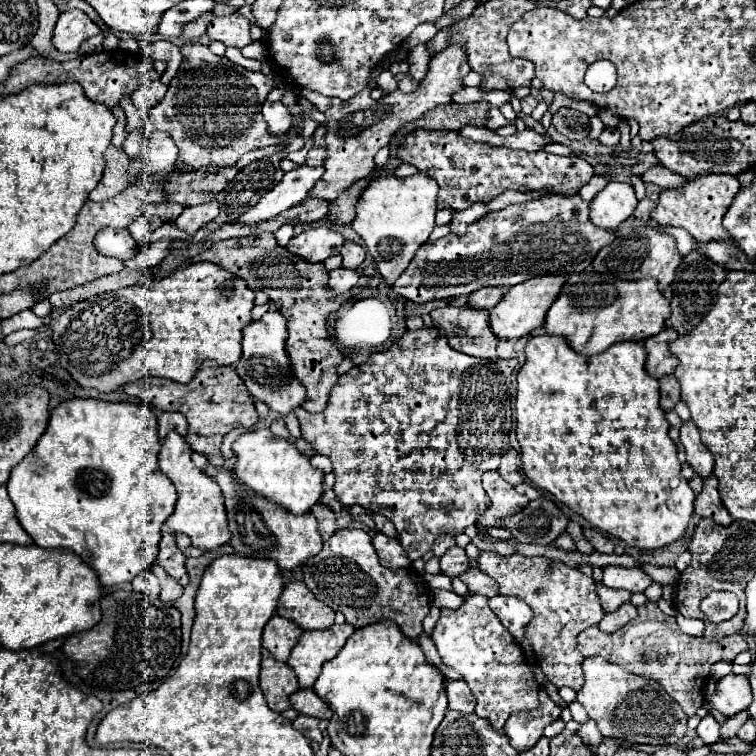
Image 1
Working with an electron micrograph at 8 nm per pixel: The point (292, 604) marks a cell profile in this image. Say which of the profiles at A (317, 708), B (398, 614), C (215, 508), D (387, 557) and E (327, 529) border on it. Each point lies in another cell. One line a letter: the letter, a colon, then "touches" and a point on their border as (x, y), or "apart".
A: apart
B: touches (318, 599)
C: apart
D: apart
E: apart

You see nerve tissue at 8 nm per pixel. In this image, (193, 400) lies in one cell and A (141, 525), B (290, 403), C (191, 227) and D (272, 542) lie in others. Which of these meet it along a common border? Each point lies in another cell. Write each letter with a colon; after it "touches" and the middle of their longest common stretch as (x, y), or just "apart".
A: touches (150, 406)
B: touches (243, 382)
C: apart
D: touches (216, 466)

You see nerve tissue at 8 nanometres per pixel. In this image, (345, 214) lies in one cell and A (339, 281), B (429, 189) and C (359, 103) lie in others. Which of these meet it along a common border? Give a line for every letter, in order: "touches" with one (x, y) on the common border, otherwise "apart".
A: apart
B: touches (359, 197)
C: touches (350, 185)

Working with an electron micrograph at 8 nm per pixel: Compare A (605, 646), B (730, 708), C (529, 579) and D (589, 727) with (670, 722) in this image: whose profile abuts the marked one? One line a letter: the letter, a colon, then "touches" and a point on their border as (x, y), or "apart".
A: touches (644, 677)
B: apart
C: touches (583, 676)
D: touches (596, 726)

